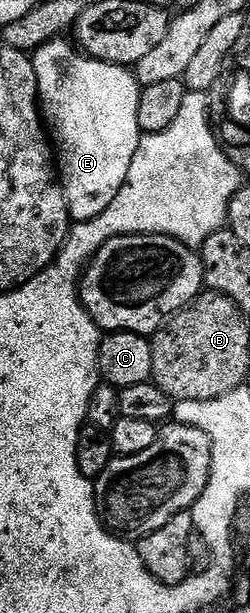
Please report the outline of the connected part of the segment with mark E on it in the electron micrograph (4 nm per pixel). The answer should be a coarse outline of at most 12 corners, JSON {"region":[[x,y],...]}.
{"region":[[58,37],[31,55],[73,223],[102,216],[142,87]]}

